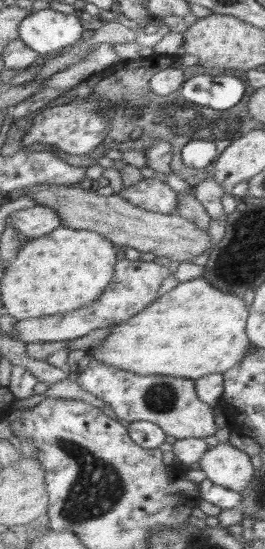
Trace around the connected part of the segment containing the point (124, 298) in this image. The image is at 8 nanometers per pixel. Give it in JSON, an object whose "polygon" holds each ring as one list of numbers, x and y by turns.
{"polygon":[[124,258,117,265,118,277,106,289,106,297,101,297,94,305,88,305,86,309,74,311,74,313,62,313,62,315,38,317,28,320,18,320,16,333,18,340,28,344,34,341,56,342,71,341,88,335,88,332,105,327,121,325,132,317,138,316,145,308,158,299,158,291,162,287,162,281,170,274,170,269,164,265,158,265,153,261,128,260]]}

